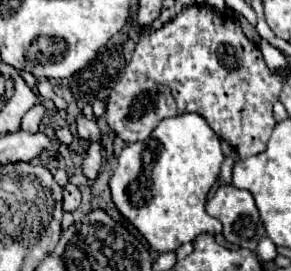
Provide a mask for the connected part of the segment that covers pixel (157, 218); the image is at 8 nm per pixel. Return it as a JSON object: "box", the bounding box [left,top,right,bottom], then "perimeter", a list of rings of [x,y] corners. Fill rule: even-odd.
{"box":[110,113,224,253],"perimeter":[[[196,113],[162,119],[144,141],[122,149],[118,167],[110,177],[116,209],[142,233],[158,253],[176,251],[200,233],[218,233],[222,225],[206,211],[206,197],[216,185],[224,153],[218,135]]]}

